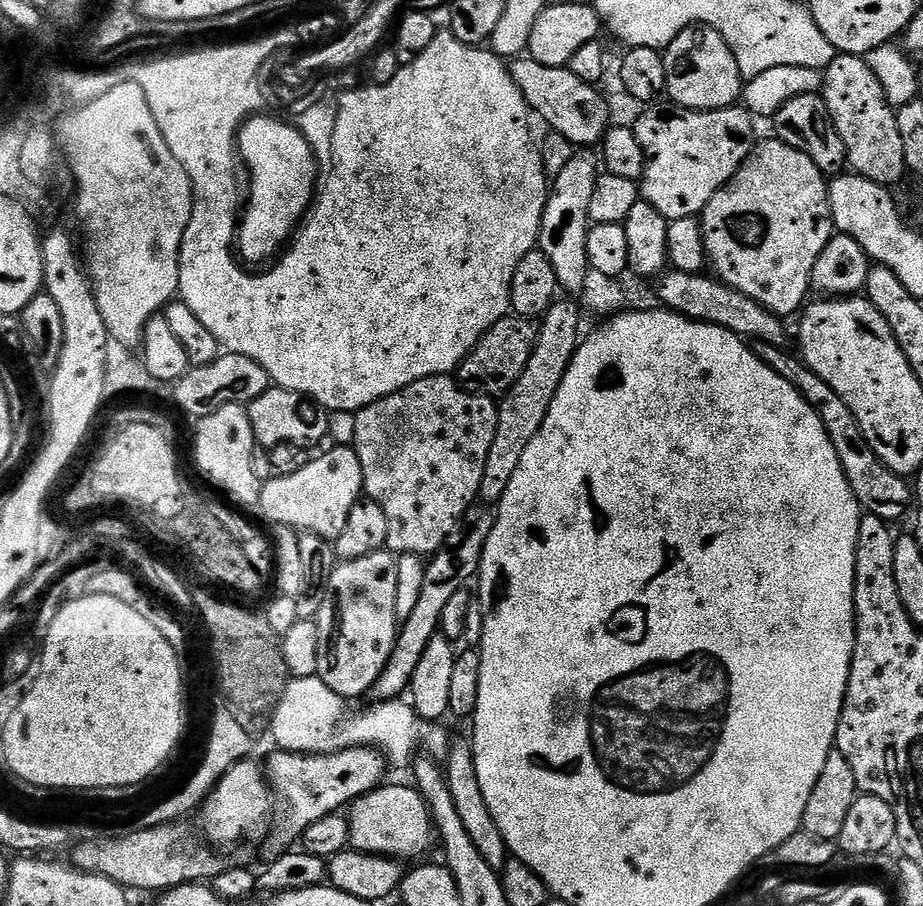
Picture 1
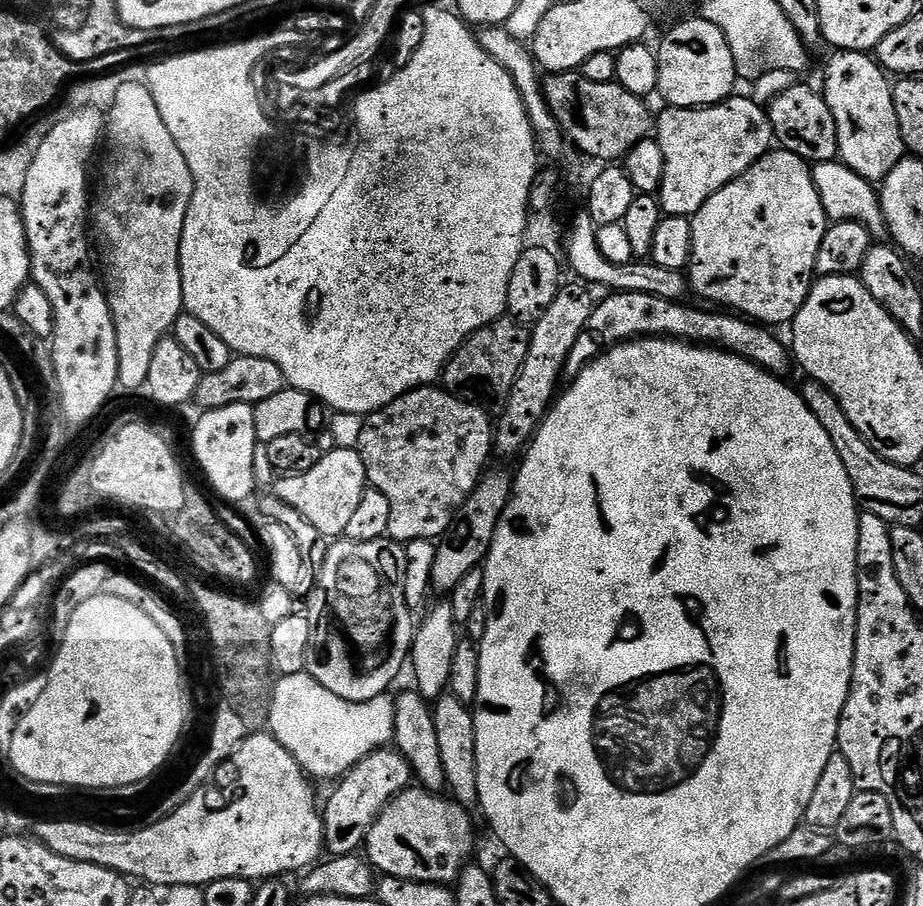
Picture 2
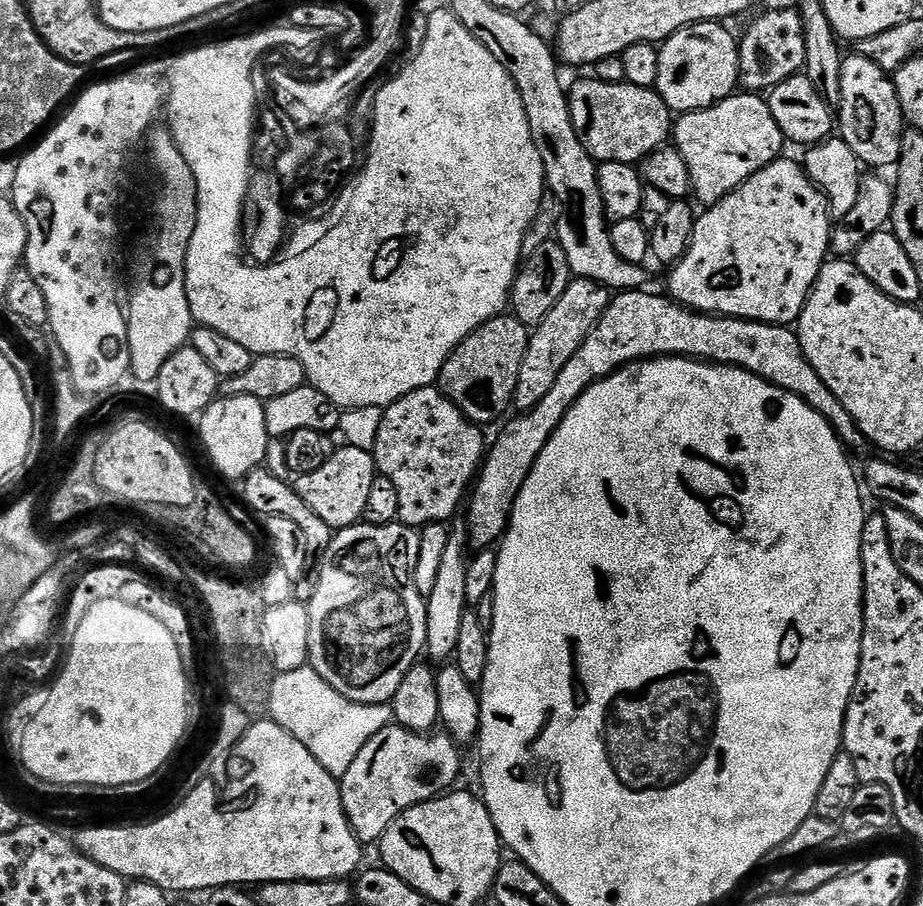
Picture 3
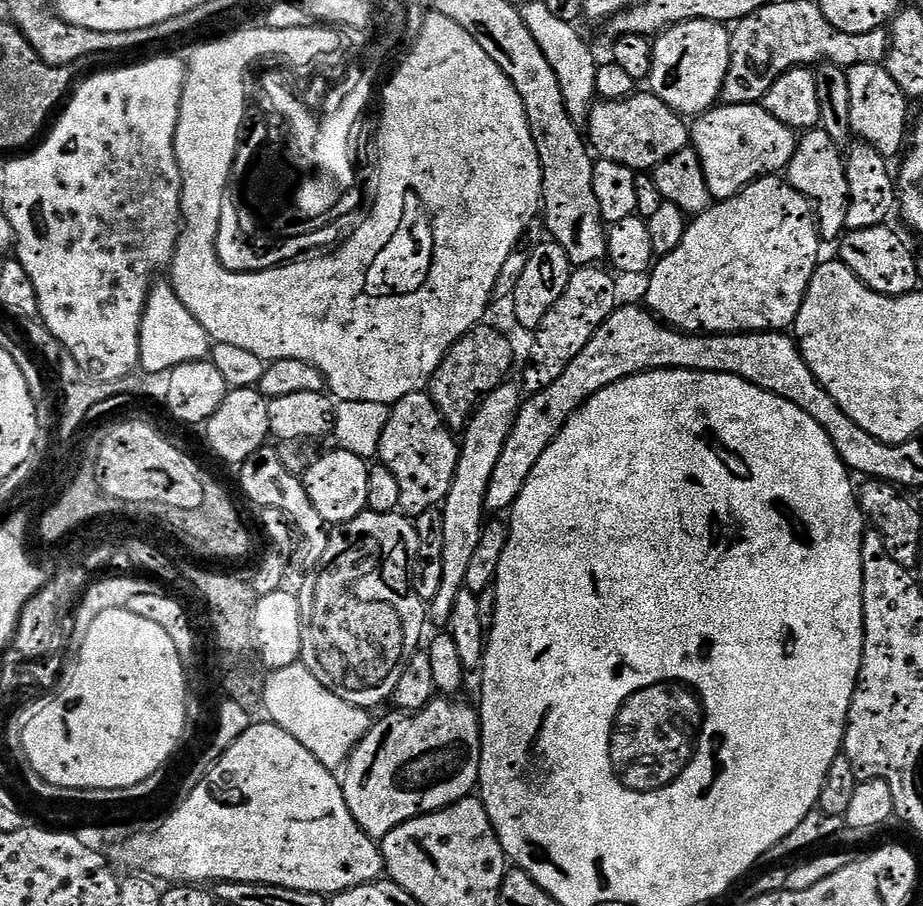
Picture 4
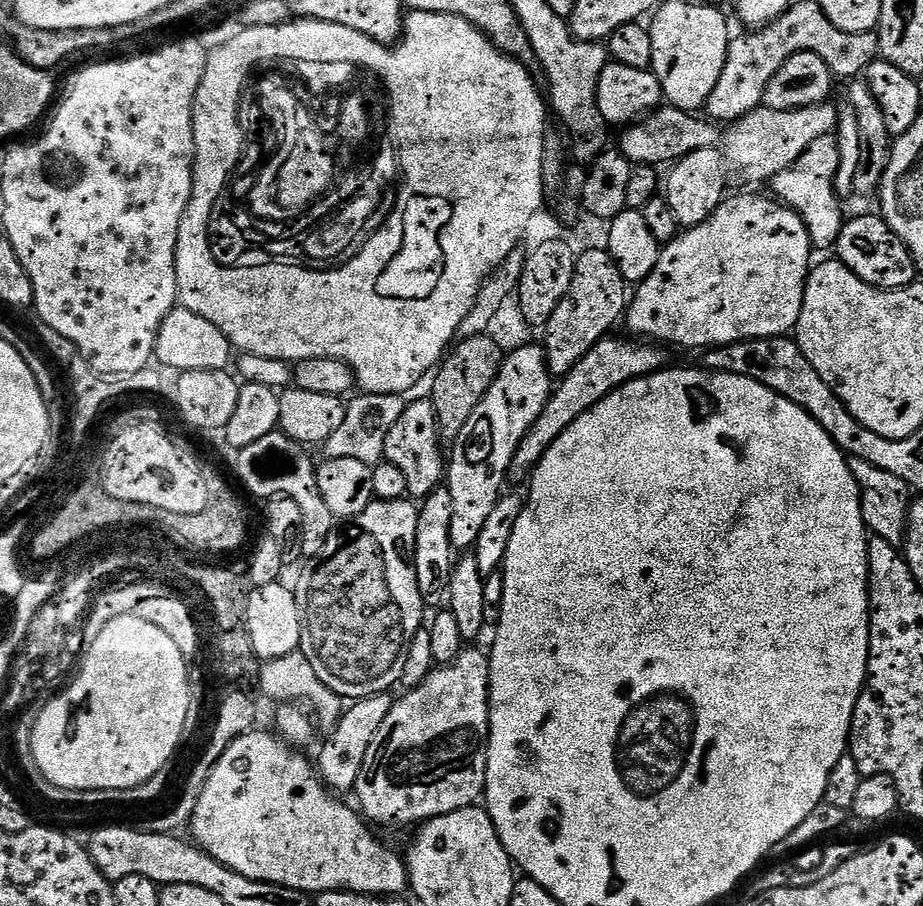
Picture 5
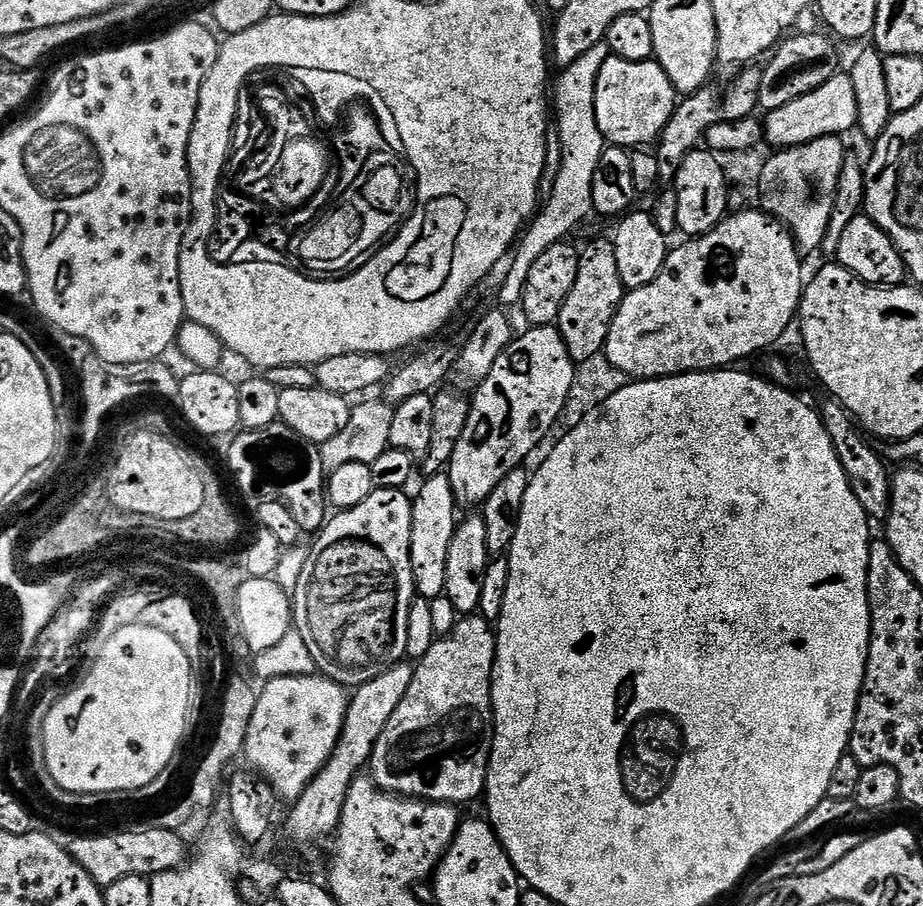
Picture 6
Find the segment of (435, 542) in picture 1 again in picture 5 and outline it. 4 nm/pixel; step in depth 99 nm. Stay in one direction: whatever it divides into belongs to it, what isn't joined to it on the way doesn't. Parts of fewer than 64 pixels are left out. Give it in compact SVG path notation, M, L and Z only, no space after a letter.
M431 399L416 400L413 404L412 401L405 403L402 418L398 418L398 422L394 422L394 426L390 427L390 434L386 434L384 460L402 470L402 475L406 477L409 497L423 498L441 487L446 476L446 456L445 453L444 456L440 453L440 448L440 427Z

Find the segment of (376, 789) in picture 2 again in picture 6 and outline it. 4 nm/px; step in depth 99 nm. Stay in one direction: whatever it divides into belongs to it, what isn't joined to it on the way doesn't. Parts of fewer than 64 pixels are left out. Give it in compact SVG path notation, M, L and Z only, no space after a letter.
M479 614L457 619L448 634L439 637L414 664L414 682L406 690L398 710L386 722L382 738L372 751L370 775L379 788L397 796L415 796L418 800L441 800L444 804L465 806L485 795L488 787L488 763L496 722L492 718L492 671L496 661L496 630Z

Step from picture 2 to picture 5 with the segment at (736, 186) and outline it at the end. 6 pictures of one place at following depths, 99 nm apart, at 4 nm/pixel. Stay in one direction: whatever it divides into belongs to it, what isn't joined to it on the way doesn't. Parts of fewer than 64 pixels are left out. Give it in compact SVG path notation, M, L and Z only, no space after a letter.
M736 196L733 200L732 197L726 198L718 206L718 210L714 210L714 214L709 220L681 231L679 236L674 237L671 242L661 247L658 266L654 266L652 273L646 279L640 281L638 287L630 296L630 307L626 312L626 324L628 320L628 328L633 332L629 333L633 337L647 338L649 341L659 342L664 346L673 344L676 348L707 350L721 348L723 344L733 344L739 340L765 340L767 336L783 336L795 329L804 301L804 284L807 282L809 271L814 264L814 259L812 260L812 255L814 255L812 239L802 222L802 218L793 208L787 208L779 200L765 196Z

